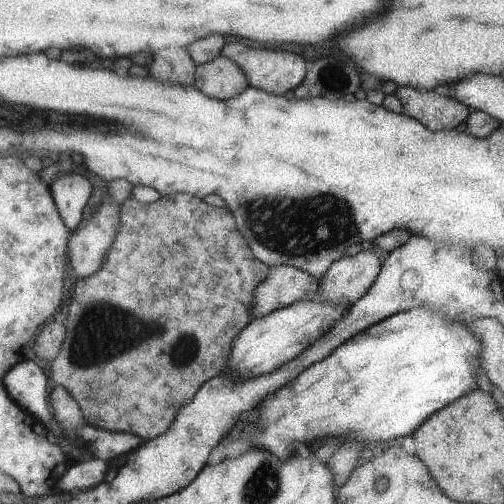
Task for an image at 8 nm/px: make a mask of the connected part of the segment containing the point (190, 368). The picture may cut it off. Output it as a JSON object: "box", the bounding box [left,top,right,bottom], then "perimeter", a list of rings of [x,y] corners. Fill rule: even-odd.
{"box":[51,194,271,441],"perimeter":[[[172,194],[162,196],[154,203],[144,203],[135,196],[129,196],[122,202],[121,209],[122,227],[119,230],[119,236],[115,238],[115,248],[111,248],[109,260],[106,260],[107,266],[105,268],[103,266],[101,272],[95,272],[89,278],[79,279],[81,284],[77,286],[77,294],[73,294],[75,300],[71,304],[71,312],[65,324],[67,338],[65,338],[59,356],[51,362],[51,378],[57,385],[65,386],[71,391],[72,396],[80,403],[89,425],[96,425],[100,429],[108,429],[111,432],[133,433],[143,438],[144,441],[148,441],[169,430],[171,423],[178,415],[179,408],[191,402],[208,380],[228,372],[228,362],[235,339],[253,319],[252,306],[255,300],[255,289],[270,275],[271,266],[255,256],[246,236],[239,232],[235,216],[229,208],[215,208],[207,204],[205,200],[199,200],[191,194]]]}

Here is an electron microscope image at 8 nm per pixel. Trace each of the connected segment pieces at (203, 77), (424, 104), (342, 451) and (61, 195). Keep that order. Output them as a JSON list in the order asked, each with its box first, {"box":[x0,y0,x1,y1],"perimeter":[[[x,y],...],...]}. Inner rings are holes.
[{"box":[194,55,250,100],"perimeter":[[[221,55],[211,62],[198,65],[195,76],[194,86],[215,100],[235,98],[250,85],[245,70],[234,60]]]},{"box":[396,86,473,131],"perimeter":[[[400,86],[396,95],[403,103],[403,113],[432,131],[453,130],[466,122],[473,111],[448,90],[422,91]]]},{"box":[326,442,365,489],"perimeter":[[[346,442],[342,443],[339,450],[329,458],[326,465],[331,469],[338,489],[343,488],[349,482],[355,468],[359,468],[365,462],[363,450],[364,442]]]},{"box":[51,172,95,232],"perimeter":[[[67,172],[58,174],[51,186],[67,228],[77,232],[85,218],[85,208],[95,195],[91,182],[83,175]]]}]

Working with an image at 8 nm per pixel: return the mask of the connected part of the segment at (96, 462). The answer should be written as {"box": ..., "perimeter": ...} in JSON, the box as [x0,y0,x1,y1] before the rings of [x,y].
{"box":[55,457,109,492],"perimeter":[[[94,457],[88,461],[74,462],[59,480],[55,491],[73,492],[96,487],[106,479],[109,467],[108,461]]]}

